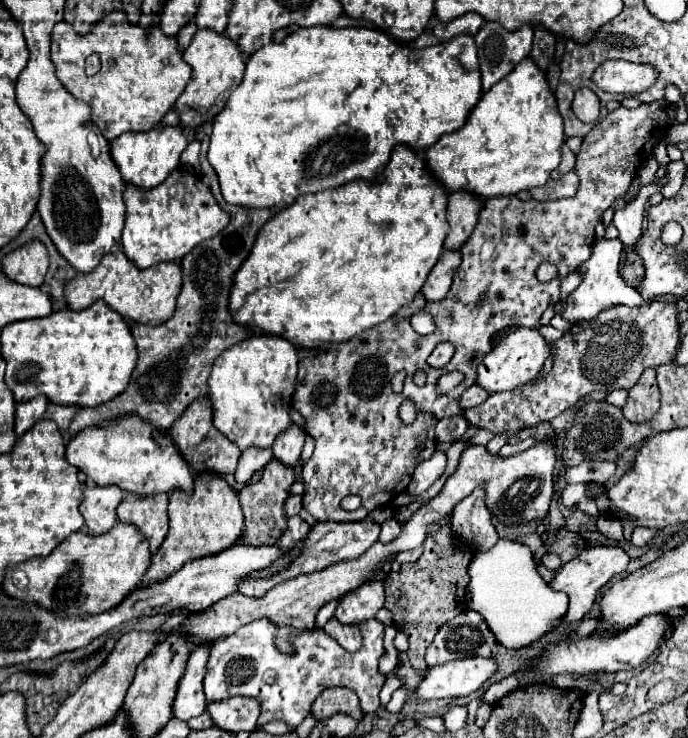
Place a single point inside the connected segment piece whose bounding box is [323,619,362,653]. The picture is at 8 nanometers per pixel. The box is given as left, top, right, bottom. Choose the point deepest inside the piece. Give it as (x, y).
(349, 637)

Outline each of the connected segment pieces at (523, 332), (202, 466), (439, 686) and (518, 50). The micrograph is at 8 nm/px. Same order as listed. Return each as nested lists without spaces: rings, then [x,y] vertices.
[[[516,329],[510,335],[506,335],[478,365],[476,369],[476,385],[480,385],[482,389],[486,389],[490,395],[492,393],[500,393],[500,391],[510,391],[516,389],[528,381],[532,381],[544,361],[548,359],[548,343],[546,339],[538,333],[538,329]]]
[[[206,397],[192,403],[192,407],[186,407],[184,415],[168,429],[168,435],[194,473],[212,471],[216,475],[228,475],[236,469],[240,449],[232,447],[232,443],[228,443],[228,439],[224,439],[224,435],[220,435],[220,431],[212,427],[212,407],[208,407]]]
[[[492,657],[456,659],[440,667],[430,667],[414,693],[420,695],[420,699],[470,695],[478,691],[496,671],[498,663]]]
[[[486,23],[476,33],[474,41],[478,47],[482,91],[488,91],[530,55],[532,37],[534,31],[530,27],[520,27],[516,35],[508,35],[508,31],[496,27],[496,23]]]

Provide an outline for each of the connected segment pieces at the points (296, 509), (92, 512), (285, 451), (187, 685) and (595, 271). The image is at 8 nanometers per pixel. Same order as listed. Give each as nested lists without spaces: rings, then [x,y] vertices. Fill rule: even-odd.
[[[290,495],[286,499],[286,515],[292,517],[292,515],[298,515],[302,509],[302,495]]]
[[[94,483],[86,485],[80,513],[86,519],[88,535],[102,535],[114,527],[118,521],[116,507],[120,501],[122,491],[118,487],[96,487]]]
[[[296,425],[290,427],[290,431],[284,431],[280,439],[272,445],[272,455],[276,461],[280,461],[286,467],[296,467],[300,461],[300,451],[304,445],[304,431]]]
[[[196,647],[188,657],[188,663],[182,679],[178,681],[176,699],[172,705],[172,713],[180,721],[188,721],[206,709],[206,699],[200,687],[204,679],[206,659],[208,659],[208,647]]]
[[[598,239],[594,245],[592,245],[592,255],[586,263],[580,265],[580,273],[584,275],[580,287],[576,291],[572,291],[568,295],[568,307],[566,311],[562,313],[562,317],[570,323],[570,325],[576,325],[580,321],[590,321],[594,319],[596,315],[600,315],[602,311],[610,309],[610,307],[616,307],[616,305],[642,305],[646,303],[646,299],[642,299],[642,295],[636,295],[636,289],[626,285],[624,279],[620,277],[618,273],[618,263],[620,263],[620,253],[622,253],[622,243],[620,239]]]

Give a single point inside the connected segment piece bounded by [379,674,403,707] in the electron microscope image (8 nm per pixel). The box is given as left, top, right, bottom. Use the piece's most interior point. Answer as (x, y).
(392, 683)

